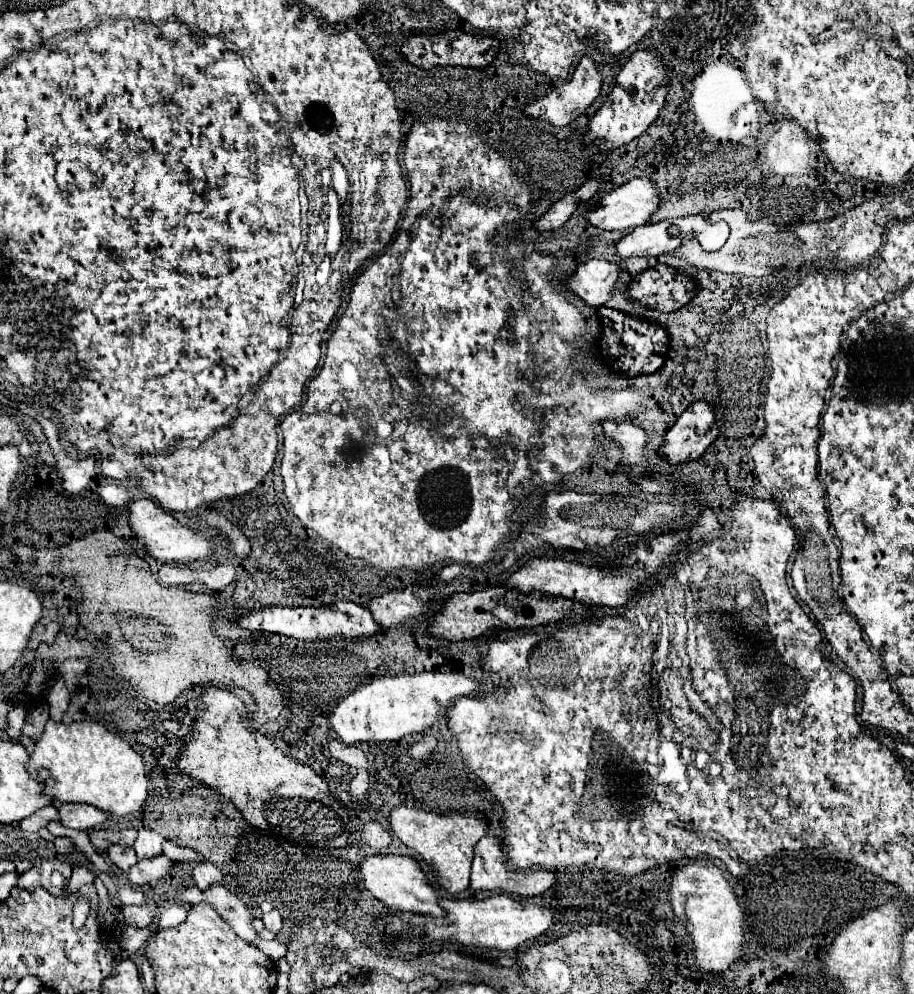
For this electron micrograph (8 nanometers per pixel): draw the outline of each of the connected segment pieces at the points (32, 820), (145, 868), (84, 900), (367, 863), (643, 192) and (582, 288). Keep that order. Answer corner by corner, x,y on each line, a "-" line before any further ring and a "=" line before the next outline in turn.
54,805
42,807
42,809
38,809
36,813
28,815
26,819
20,821
20,827
22,827
24,831
38,831
38,829
46,827
48,821
58,821
58,811
56,811
=
158,855
154,859
142,859
138,861
134,867
130,867
130,871
126,873
126,879
136,885
136,887
142,887
146,883
152,883
152,881
158,881
160,877
168,875
170,869
172,869
172,861
164,855
=
80,895
73,908
72,921
75,928
79,929
82,927
82,925
84,925
88,911
90,911
90,903
88,903
88,897
86,897
86,895
=
368,855
360,863
360,873
362,873
364,887
384,905
398,911
424,913
432,917
444,915
444,911
438,905
438,895
434,887
430,887
426,875
420,871
420,865
416,859
404,857
404,855
=
636,177
636,179
612,189
612,191
604,193
598,207
592,209
590,213
586,213
586,221
588,221
588,225
604,229
604,231
634,229
634,227
640,227
640,225
648,223
648,219
656,211
658,203
660,203
660,197
658,197
658,189
654,187
654,183
650,183
650,179
=
592,259
576,267
576,271
566,277
566,289
584,299
588,305
600,307
604,305
622,275
622,269
616,263

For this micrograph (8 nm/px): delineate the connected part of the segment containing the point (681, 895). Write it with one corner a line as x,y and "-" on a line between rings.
698,859
690,861
686,867
682,867
670,881
670,903
676,917
682,917
686,923
686,931
690,935
692,953
696,959
696,967
702,971
726,971
732,961
736,961
742,955
742,943
744,943
744,915
742,907
736,899
732,883
726,881
722,871
710,861
710,859

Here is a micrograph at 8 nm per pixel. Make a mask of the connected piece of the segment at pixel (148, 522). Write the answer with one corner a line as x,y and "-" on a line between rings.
140,499
128,505
128,525
132,533
142,539
148,555
162,563
192,563
192,561
208,561
214,555
212,543
206,537
200,537
192,529
178,523
178,519
154,503
152,499

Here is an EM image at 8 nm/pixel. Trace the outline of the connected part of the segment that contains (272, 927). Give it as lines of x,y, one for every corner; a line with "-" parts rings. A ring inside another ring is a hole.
274,908
272,913
265,913
261,918
264,921
264,927
268,929
268,931
272,931
272,933
280,933
280,929
283,928
283,920
278,911
278,909

